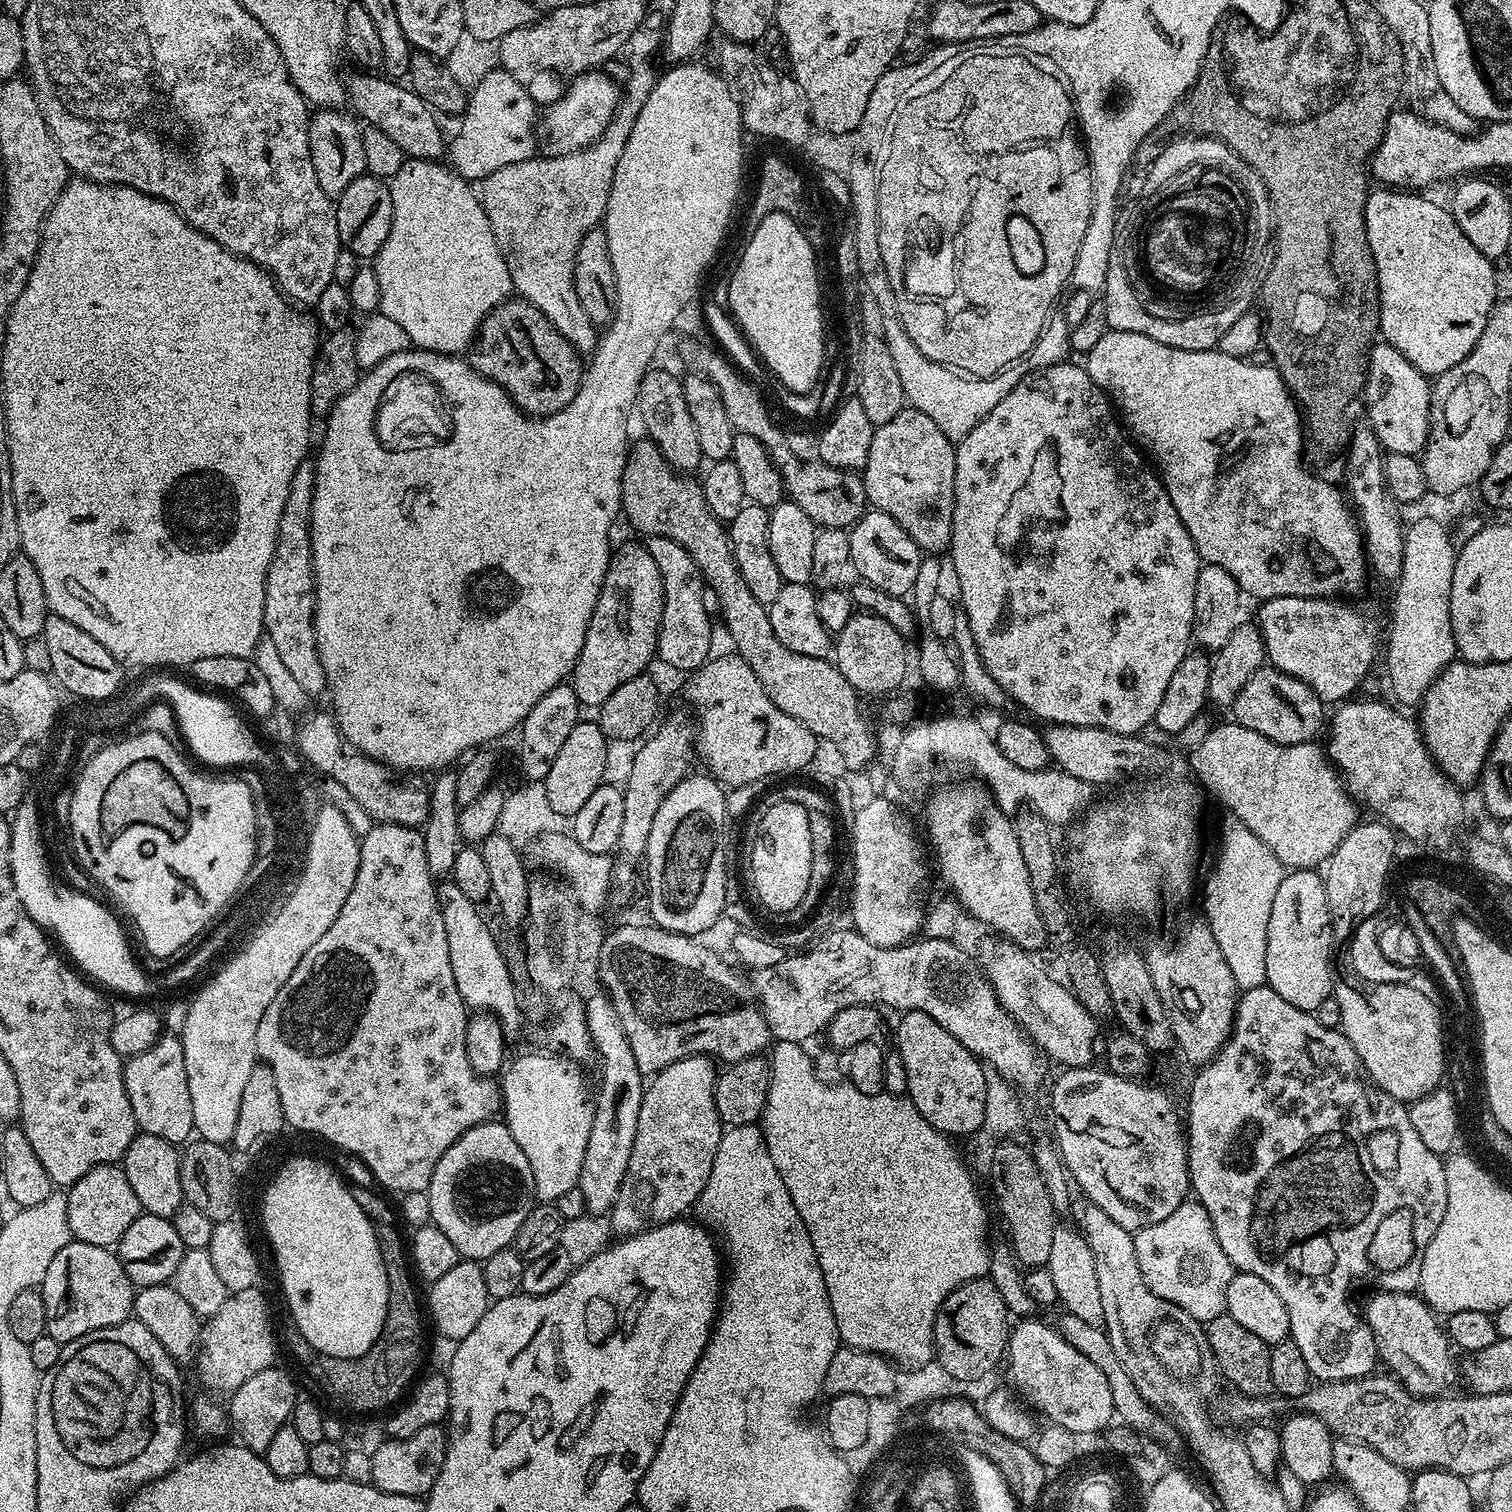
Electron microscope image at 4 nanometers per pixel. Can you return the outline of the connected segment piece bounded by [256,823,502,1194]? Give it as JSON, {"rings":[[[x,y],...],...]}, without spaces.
{"rings":[[[373,823],[372,829],[359,837],[359,841],[358,878],[354,878],[354,886],[350,886],[350,894],[346,894],[346,902],[342,902],[342,910],[338,910],[334,926],[330,926],[330,930],[326,930],[326,934],[322,934],[322,938],[318,938],[318,942],[306,950],[294,974],[286,978],[286,986],[282,986],[282,990],[274,994],[274,1002],[266,1006],[262,1022],[258,1022],[256,1055],[270,1070],[274,1070],[278,1095],[282,1098],[282,1110],[289,1129],[313,1132],[314,1135],[353,1152],[372,1171],[372,1176],[381,1184],[381,1189],[393,1188],[397,1194],[423,1192],[434,1174],[434,1166],[438,1166],[438,1158],[442,1158],[442,1154],[454,1146],[463,1132],[479,1124],[489,1123],[495,1117],[492,1115],[501,1111],[502,1097],[497,1081],[478,1075],[474,1066],[470,1066],[470,1058],[466,1058],[466,1026],[470,1012],[462,1002],[462,994],[458,994],[458,986],[454,986],[454,970],[450,970],[450,946],[446,946],[446,926],[440,913],[438,884],[427,866],[423,831],[397,824]]]}

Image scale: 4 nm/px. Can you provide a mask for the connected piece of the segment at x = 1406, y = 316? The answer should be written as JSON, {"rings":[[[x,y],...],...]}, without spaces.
{"rings":[[[1408,190],[1380,191],[1384,192],[1369,191],[1366,210],[1364,211],[1366,238],[1370,242],[1372,260],[1376,263],[1376,277],[1378,278],[1378,290],[1380,291],[1379,335],[1382,337],[1383,343],[1394,346],[1394,350],[1398,350],[1398,354],[1402,354],[1402,358],[1406,358],[1406,362],[1410,362],[1410,366],[1417,368],[1426,377],[1435,378],[1441,376],[1446,370],[1450,370],[1450,366],[1458,366],[1458,362],[1462,362],[1462,358],[1466,358],[1466,354],[1470,354],[1470,350],[1474,350],[1478,338],[1482,338],[1482,330],[1486,328],[1486,318],[1490,318],[1492,308],[1498,299],[1496,286],[1498,272],[1496,268],[1492,269],[1493,261],[1484,256],[1482,250],[1478,250],[1478,246],[1474,246],[1474,242],[1470,242],[1470,238],[1466,238],[1466,234],[1462,234],[1462,226],[1458,226],[1458,222],[1445,205],[1443,208],[1442,205],[1427,200],[1424,197],[1427,195],[1413,194]]]}

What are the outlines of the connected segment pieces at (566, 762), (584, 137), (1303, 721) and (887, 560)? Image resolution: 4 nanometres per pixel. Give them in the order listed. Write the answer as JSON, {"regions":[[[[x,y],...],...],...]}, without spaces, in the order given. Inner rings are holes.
{"regions":[[[[579,722],[567,735],[566,742],[559,747],[558,754],[554,756],[554,764],[543,780],[550,810],[556,818],[576,816],[578,810],[582,810],[582,805],[586,803],[586,798],[590,798],[590,794],[594,794],[594,790],[598,790],[598,786],[605,783],[604,771],[608,768],[608,747],[610,741],[596,722],[592,724]]],[[[604,70],[584,72],[565,87],[563,96],[543,109],[538,120],[538,140],[550,156],[565,156],[590,146],[612,121],[621,89]],[[604,87],[604,88],[600,88]],[[592,127],[592,128],[588,128]]],[[[1265,666],[1257,670],[1250,682],[1246,682],[1243,690],[1236,695],[1230,715],[1235,723],[1255,730],[1257,734],[1262,734],[1262,738],[1270,738],[1270,742],[1306,744],[1315,741],[1319,732],[1321,735],[1326,724],[1324,708],[1325,701],[1320,700],[1318,694],[1306,686],[1306,682],[1279,672],[1274,667]]],[[[875,510],[865,511],[864,515],[852,525],[848,532],[849,558],[851,567],[856,567],[856,572],[861,581],[873,584],[878,590],[882,590],[891,596],[907,597],[914,586],[914,578],[918,578],[918,566],[922,559],[920,548],[890,518],[890,514]]]]}

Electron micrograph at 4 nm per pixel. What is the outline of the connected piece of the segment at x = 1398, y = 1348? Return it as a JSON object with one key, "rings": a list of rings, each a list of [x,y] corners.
{"rings":[[[1383,1290],[1375,1293],[1377,1296],[1368,1304],[1366,1319],[1370,1330],[1374,1334],[1376,1355],[1385,1364],[1387,1371],[1399,1380],[1414,1396],[1421,1398],[1440,1398],[1458,1384],[1458,1360],[1452,1357],[1453,1345],[1450,1343],[1445,1329],[1434,1315],[1431,1308],[1424,1303],[1419,1295],[1410,1292],[1386,1292]]]}

